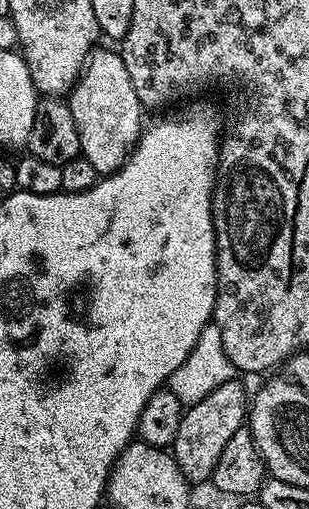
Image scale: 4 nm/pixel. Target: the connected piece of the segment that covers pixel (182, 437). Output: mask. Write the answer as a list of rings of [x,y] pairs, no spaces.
[[[238,380],[222,383],[209,392],[199,403],[188,405],[183,412],[183,419],[177,430],[173,443],[175,462],[188,482],[198,484],[207,482],[217,468],[217,460],[229,444],[233,432],[244,429],[245,419],[249,414],[249,390],[242,386]]]

